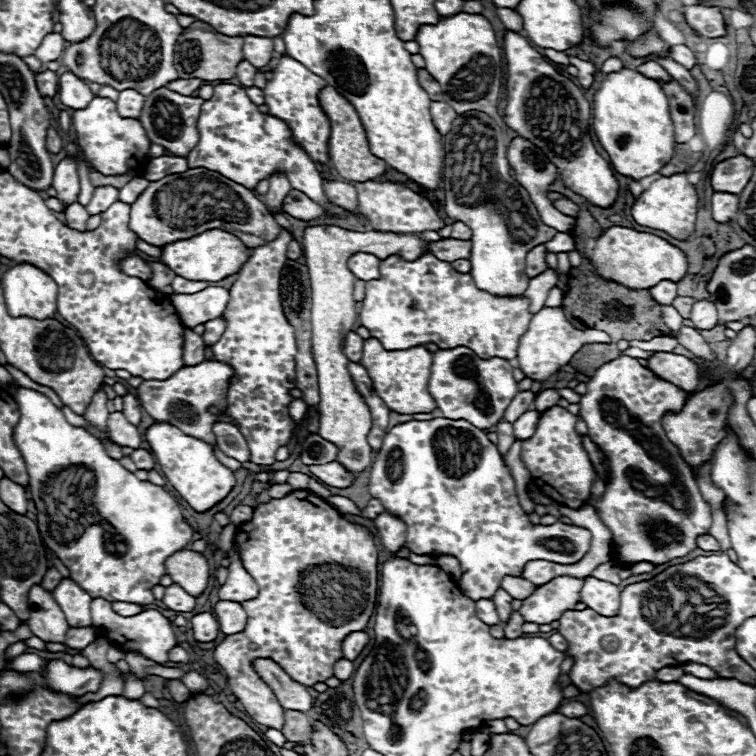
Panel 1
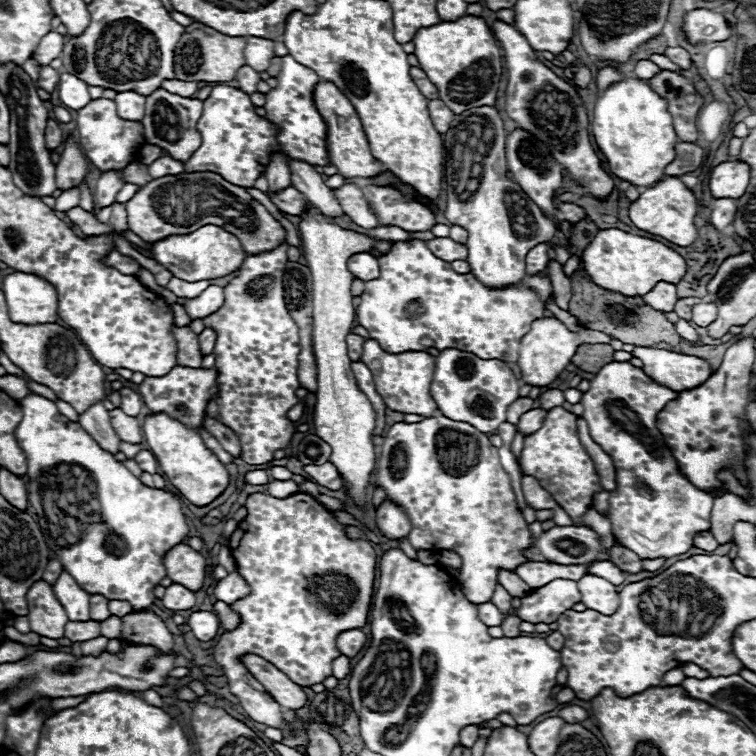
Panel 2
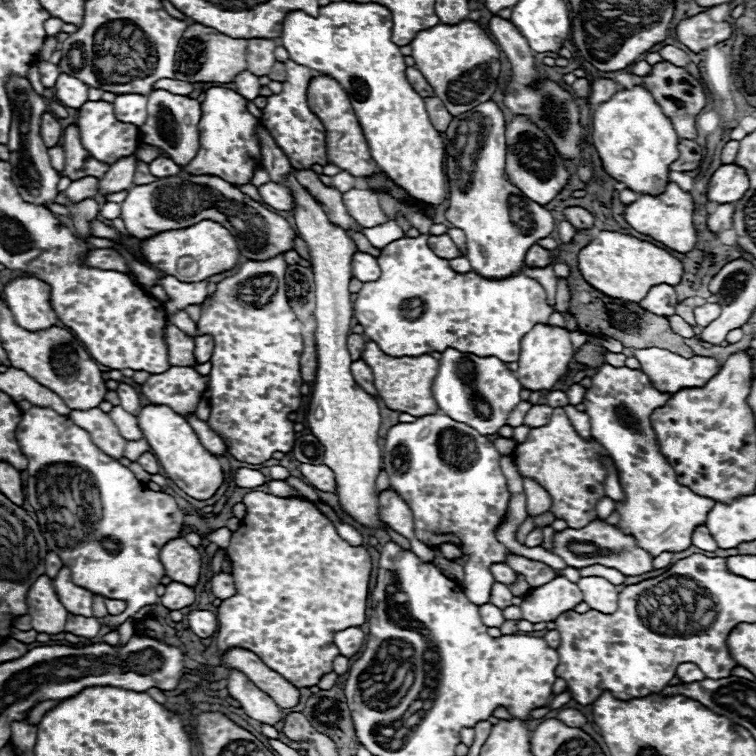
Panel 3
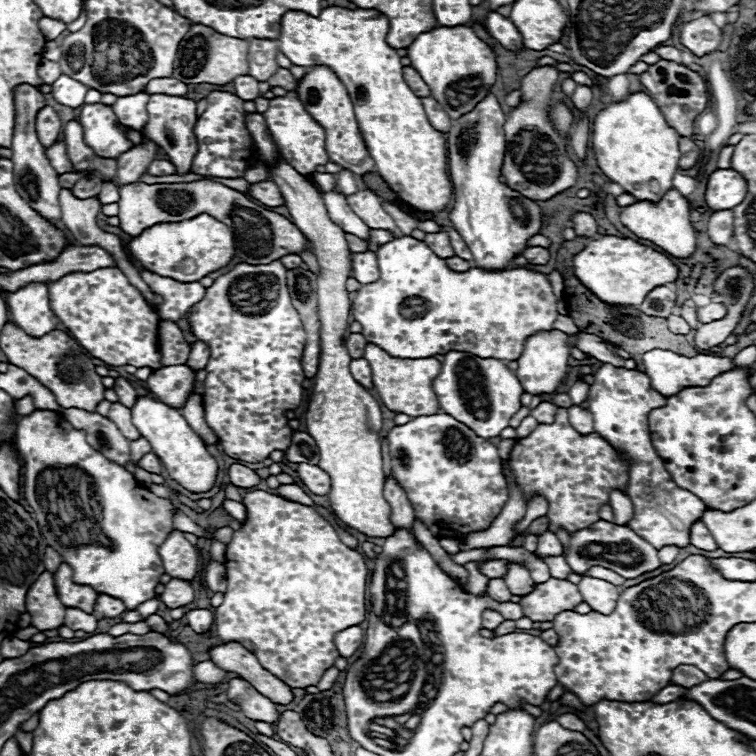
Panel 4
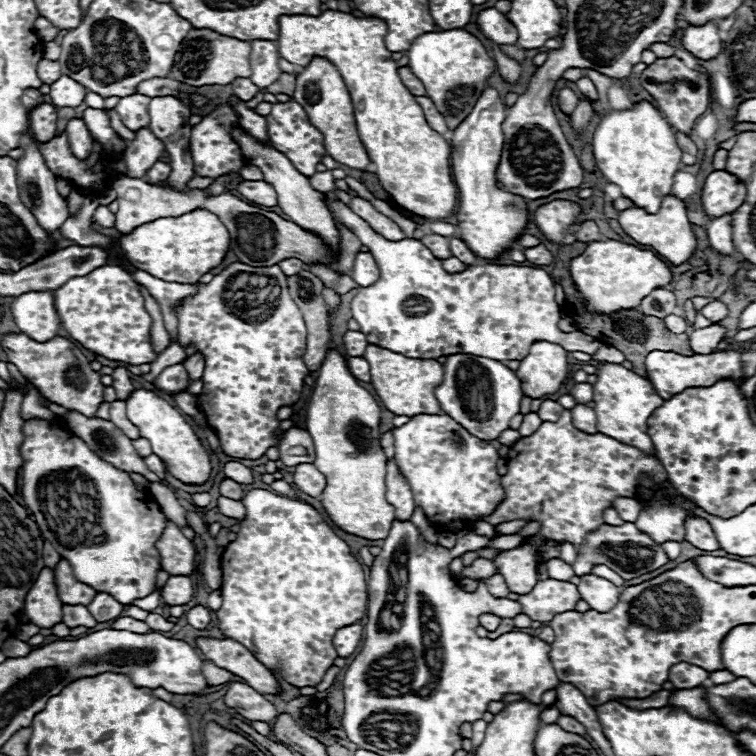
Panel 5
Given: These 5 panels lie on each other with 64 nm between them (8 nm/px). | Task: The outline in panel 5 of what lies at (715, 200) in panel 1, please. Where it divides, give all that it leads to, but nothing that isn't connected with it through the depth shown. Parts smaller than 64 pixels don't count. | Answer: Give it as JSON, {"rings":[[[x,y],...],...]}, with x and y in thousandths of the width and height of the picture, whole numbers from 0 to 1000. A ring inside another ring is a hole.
{"rings":[[[950,286],[937,299],[937,317],[939,325],[952,336],[971,336],[968,323],[968,286]]]}

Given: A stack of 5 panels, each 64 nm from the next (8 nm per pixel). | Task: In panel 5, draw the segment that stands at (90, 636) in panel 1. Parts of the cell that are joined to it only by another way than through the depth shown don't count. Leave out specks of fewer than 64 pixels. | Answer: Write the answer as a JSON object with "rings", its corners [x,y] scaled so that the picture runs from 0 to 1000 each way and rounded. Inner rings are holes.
{"rings":[[[85,799],[85,802],[82,802],[82,810],[85,810],[82,823],[85,823],[90,831],[101,831],[101,828],[124,831],[124,828],[127,828],[127,820],[124,820],[124,815],[116,810],[114,802],[90,802],[90,799]]]}

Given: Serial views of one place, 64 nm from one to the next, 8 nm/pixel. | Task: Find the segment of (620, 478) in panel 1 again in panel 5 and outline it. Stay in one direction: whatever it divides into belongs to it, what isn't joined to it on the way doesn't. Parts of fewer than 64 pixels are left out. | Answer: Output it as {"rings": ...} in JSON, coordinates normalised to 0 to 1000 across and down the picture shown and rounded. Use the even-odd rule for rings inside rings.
{"rings":[[[799,481],[788,497],[791,497],[791,503],[783,508],[786,511],[783,542],[788,545],[791,571],[796,571],[823,587],[833,587],[854,601],[868,601],[862,582],[857,577],[854,556],[860,553],[860,548],[868,540],[873,540],[878,534],[878,529],[868,521],[860,503],[839,495],[836,489],[828,489],[820,481]],[[852,630],[844,638],[839,659],[847,664],[849,677],[839,693],[847,704],[857,706],[870,720],[878,720],[884,714],[905,717],[907,683],[918,683],[915,675],[889,667],[886,661],[892,656],[905,661],[905,656],[884,635],[865,638]]]}

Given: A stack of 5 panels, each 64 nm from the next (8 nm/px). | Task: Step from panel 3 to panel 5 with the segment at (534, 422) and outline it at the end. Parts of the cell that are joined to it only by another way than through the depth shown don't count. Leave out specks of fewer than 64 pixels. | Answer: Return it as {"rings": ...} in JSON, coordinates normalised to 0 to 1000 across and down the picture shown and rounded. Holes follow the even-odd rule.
{"rings":[[[720,529],[717,537],[714,537],[714,542],[712,542],[709,548],[714,550],[717,558],[733,558],[733,556],[741,553],[743,542],[746,542],[746,540],[743,540],[738,532],[733,532],[733,529]]]}

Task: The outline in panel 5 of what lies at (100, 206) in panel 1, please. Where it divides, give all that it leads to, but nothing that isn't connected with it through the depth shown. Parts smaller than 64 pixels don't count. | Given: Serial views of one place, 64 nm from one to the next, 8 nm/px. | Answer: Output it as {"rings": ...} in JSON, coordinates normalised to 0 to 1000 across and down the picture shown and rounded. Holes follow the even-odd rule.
{"rings":[[[188,169],[180,177],[180,185],[169,188],[167,201],[161,201],[167,233],[190,235],[190,230],[198,225],[198,217],[204,217],[214,206],[214,201],[217,190],[196,169]]]}

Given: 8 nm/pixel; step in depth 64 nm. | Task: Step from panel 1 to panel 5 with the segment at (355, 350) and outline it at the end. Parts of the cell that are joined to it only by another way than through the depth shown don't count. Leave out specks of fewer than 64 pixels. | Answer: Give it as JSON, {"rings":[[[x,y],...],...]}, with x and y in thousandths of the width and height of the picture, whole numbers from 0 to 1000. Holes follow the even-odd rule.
{"rings":[[[460,437],[455,442],[455,460],[458,460],[460,471],[481,471],[484,458],[487,458],[487,452],[484,452],[484,444],[479,439]]]}

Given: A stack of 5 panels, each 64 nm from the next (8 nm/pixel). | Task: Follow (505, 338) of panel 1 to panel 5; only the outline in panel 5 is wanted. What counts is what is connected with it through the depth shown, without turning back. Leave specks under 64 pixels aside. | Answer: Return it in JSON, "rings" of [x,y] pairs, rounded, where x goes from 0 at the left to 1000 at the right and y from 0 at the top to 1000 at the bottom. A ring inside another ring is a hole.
{"rings":[[[455,267],[434,270],[439,283],[489,328],[503,354],[503,370],[474,381],[466,397],[466,418],[489,455],[537,474],[582,474],[595,468],[627,468],[651,476],[690,476],[709,450],[743,455],[751,466],[788,468],[796,452],[772,439],[741,439],[741,405],[733,397],[730,368],[712,354],[638,349],[595,362],[556,317],[526,320],[505,315]]]}

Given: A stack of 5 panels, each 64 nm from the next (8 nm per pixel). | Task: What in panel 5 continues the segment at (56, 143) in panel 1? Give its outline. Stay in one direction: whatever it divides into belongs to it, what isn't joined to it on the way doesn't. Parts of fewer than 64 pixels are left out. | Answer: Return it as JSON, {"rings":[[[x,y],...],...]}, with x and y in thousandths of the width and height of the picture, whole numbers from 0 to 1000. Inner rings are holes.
{"rings":[[[53,138],[40,151],[40,164],[50,188],[63,188],[74,180],[74,161],[77,151],[69,138]]]}

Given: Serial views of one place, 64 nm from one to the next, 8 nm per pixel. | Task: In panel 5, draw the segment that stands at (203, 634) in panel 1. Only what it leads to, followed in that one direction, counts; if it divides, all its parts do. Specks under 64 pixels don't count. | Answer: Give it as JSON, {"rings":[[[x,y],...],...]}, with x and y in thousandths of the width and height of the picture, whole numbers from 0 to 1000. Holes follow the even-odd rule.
{"rings":[[[259,802],[259,804],[246,810],[246,820],[259,833],[270,833],[278,825],[278,820],[280,820],[280,810],[275,804],[270,804],[270,802]]]}

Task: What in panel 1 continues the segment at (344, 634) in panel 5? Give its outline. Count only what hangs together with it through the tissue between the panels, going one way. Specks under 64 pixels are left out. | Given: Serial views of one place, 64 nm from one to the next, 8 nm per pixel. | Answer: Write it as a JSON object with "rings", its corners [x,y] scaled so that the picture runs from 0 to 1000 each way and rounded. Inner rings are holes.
{"rings":[[[466,836],[452,849],[452,862],[458,873],[471,873],[474,865],[481,860],[481,854],[489,849],[489,841],[484,836]]]}

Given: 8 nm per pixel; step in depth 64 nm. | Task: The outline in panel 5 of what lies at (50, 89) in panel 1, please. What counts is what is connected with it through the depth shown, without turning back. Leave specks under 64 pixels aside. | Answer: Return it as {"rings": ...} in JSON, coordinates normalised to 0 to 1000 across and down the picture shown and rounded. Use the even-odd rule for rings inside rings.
{"rings":[[[56,77],[56,79],[50,82],[48,95],[50,95],[50,103],[53,103],[58,111],[69,111],[71,106],[77,106],[77,101],[82,101],[82,98],[79,98],[79,85],[71,82],[71,79],[61,79],[61,77]]]}

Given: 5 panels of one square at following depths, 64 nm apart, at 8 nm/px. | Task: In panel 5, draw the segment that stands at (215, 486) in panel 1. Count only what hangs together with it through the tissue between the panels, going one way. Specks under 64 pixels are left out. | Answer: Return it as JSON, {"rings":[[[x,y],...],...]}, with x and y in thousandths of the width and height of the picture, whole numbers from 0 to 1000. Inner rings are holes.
{"rings":[[[177,516],[175,524],[167,529],[167,545],[169,545],[172,558],[185,569],[185,577],[198,582],[201,598],[209,606],[214,606],[222,627],[228,627],[230,632],[235,632],[238,638],[251,640],[251,643],[254,640],[265,643],[278,632],[278,624],[280,624],[278,603],[275,603],[272,593],[267,590],[267,585],[262,582],[257,566],[235,545],[235,540],[230,540],[225,532],[212,526],[206,519]]]}

